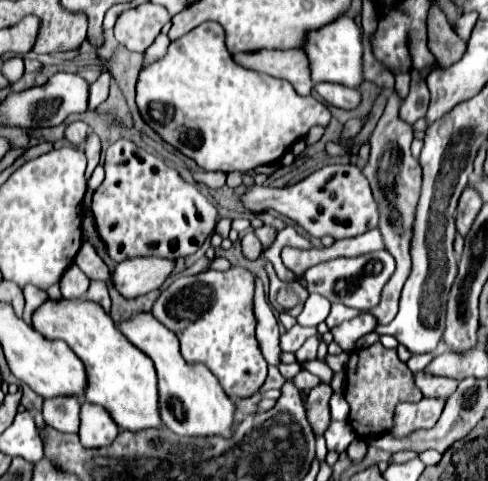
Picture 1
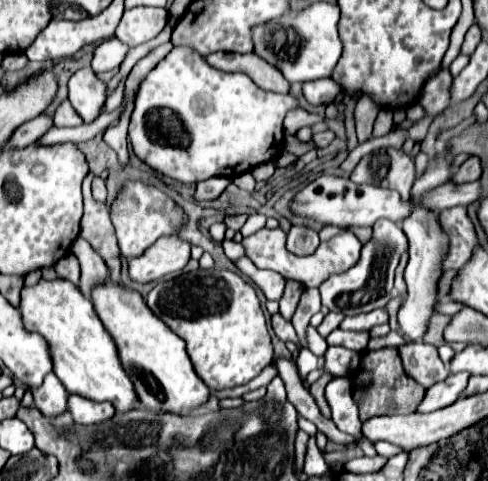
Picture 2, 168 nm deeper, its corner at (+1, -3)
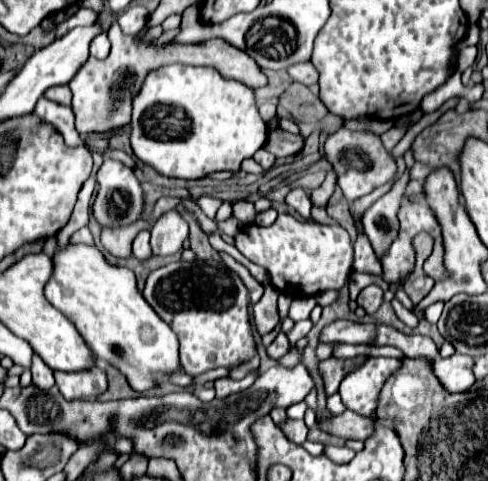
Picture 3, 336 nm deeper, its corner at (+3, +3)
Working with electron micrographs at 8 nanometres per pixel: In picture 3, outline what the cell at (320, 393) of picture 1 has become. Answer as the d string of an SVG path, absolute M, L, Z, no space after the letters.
M331 355L329 359L321 361L321 363L319 363L319 369L321 369L323 381L325 381L325 391L327 391L327 395L337 393L341 379L343 379L347 373L351 373L353 369L361 367L365 361L367 361L365 355L353 357L353 359L349 359L349 361L347 361L347 359L337 359L337 357Z

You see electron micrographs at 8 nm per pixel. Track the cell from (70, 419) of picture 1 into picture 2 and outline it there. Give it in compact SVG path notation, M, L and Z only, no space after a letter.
M51 373L43 381L43 387L39 387L39 389L33 391L33 399L35 399L35 407L43 415L55 419L55 417L59 417L59 415L63 415L67 411L69 393L63 387L63 383L57 379L57 375Z

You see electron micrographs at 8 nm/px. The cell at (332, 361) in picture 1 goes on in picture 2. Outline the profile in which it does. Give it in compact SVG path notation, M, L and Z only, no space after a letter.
M303 347L297 357L297 369L299 369L299 375L305 379L313 369L325 369L325 357L317 357Z

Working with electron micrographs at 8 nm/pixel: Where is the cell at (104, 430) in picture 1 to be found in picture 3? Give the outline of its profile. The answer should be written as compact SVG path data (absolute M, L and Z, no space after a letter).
M93 365L93 369L85 371L53 371L55 375L55 385L63 393L65 399L89 399L97 397L107 389L107 375L105 369L99 365Z

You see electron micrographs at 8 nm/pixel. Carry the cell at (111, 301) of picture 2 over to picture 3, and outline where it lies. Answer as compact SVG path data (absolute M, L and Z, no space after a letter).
M69 243L63 249L57 249L51 261L53 261L53 273L51 279L45 283L45 297L55 309L59 309L77 327L87 347L99 361L117 367L127 377L129 385L135 391L147 391L155 387L157 381L163 381L167 373L179 369L177 337L169 329L169 325L165 325L151 309L151 305L143 299L143 295L137 289L133 271L129 271L127 267L109 265L97 247L83 245L83 243L77 245Z

